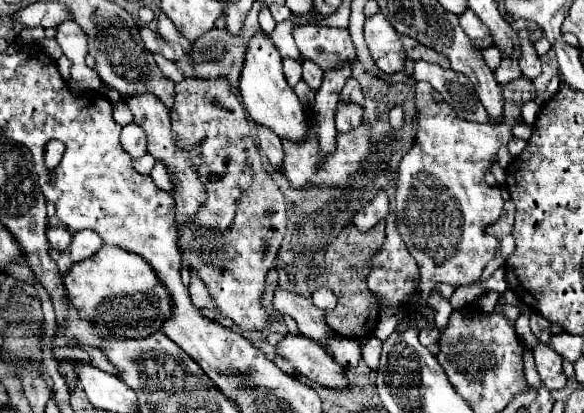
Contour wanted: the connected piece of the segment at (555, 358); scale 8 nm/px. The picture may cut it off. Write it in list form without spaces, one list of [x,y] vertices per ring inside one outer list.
[[[539,343],[533,349],[533,357],[535,357],[535,365],[537,365],[537,373],[543,381],[543,385],[553,391],[553,389],[563,389],[567,383],[567,377],[563,373],[563,359],[559,353],[555,353],[551,347]]]

